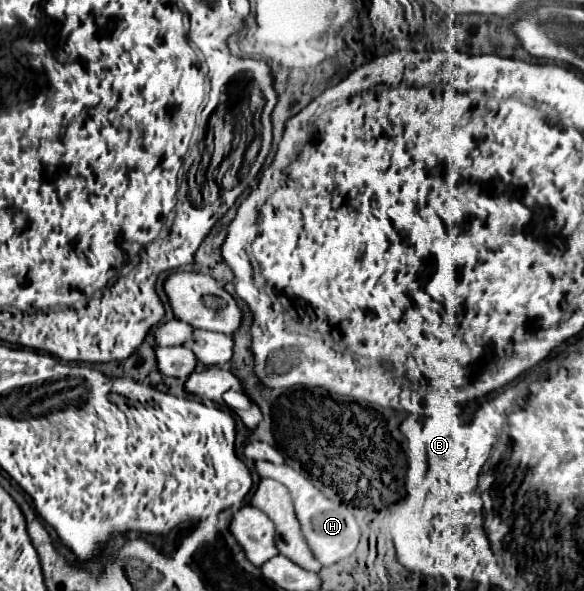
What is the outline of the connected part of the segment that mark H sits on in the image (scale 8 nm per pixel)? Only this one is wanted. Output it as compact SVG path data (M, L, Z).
M258 461L256 471L262 477L272 477L288 487L288 491L294 499L296 517L302 525L302 535L304 535L306 543L310 545L312 553L316 555L316 559L324 567L330 567L330 565L334 565L334 563L338 563L344 557L354 553L358 539L360 539L360 525L358 525L356 517L344 505L338 505L332 499L328 499L308 477L304 477L302 473L298 473L290 465L274 465L270 461Z

